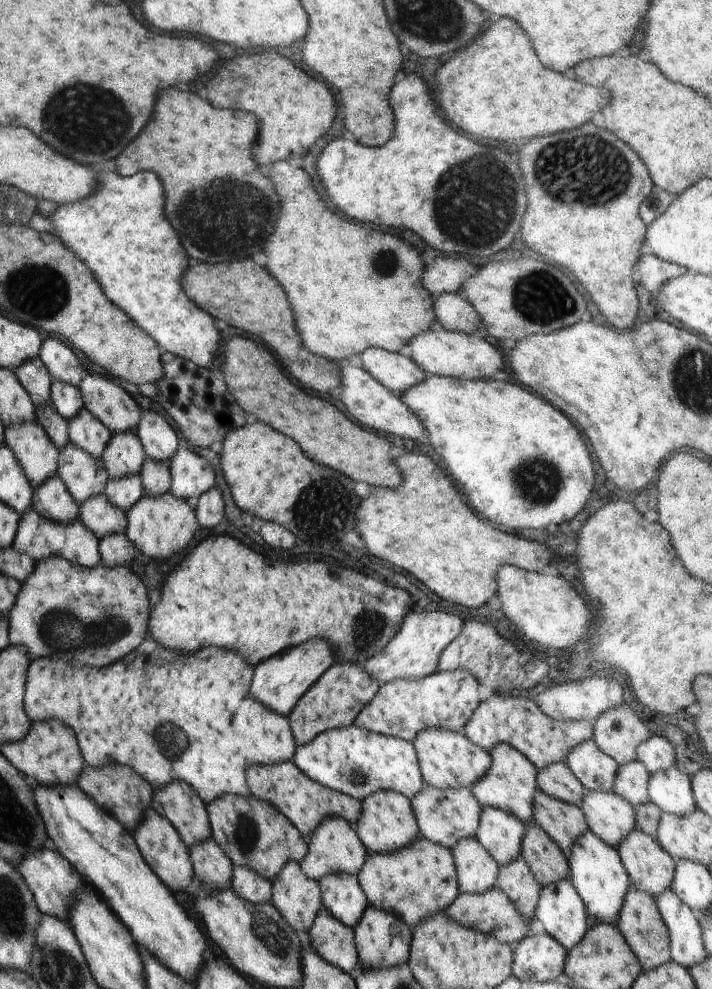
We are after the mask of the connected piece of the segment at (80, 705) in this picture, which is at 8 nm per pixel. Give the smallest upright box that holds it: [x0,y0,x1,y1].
[23,634,252,805]

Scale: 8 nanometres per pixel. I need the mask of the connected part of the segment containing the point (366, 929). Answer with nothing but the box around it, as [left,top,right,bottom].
[354,906,413,968]

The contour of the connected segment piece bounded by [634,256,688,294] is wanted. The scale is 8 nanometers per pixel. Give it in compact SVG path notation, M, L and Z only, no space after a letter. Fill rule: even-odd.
M640 256L636 268L634 268L634 278L652 294L660 292L660 288L677 276L682 276L688 272L683 266L665 260L658 260L657 256Z

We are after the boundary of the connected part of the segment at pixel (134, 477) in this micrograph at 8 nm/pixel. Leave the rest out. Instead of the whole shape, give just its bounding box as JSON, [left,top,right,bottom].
[104,474,145,512]

